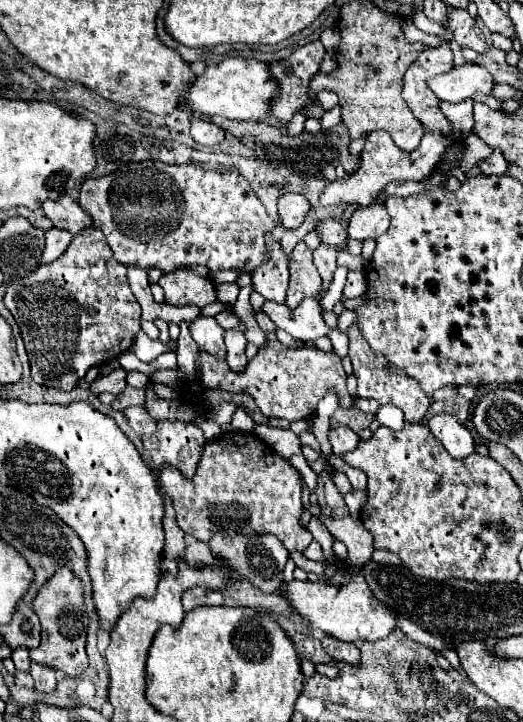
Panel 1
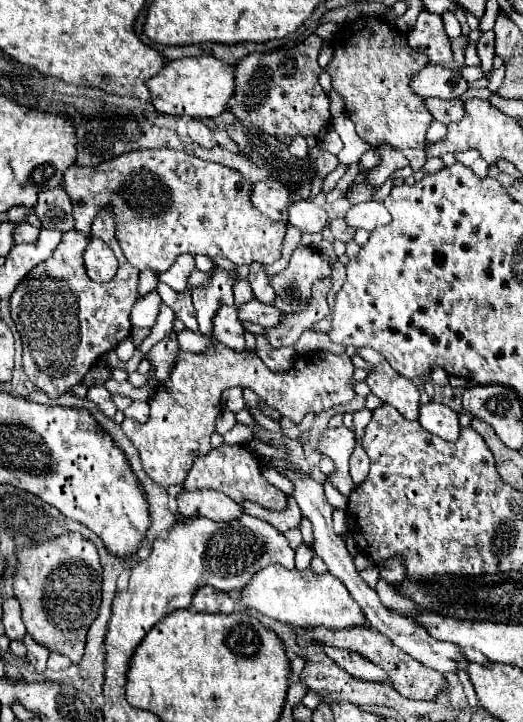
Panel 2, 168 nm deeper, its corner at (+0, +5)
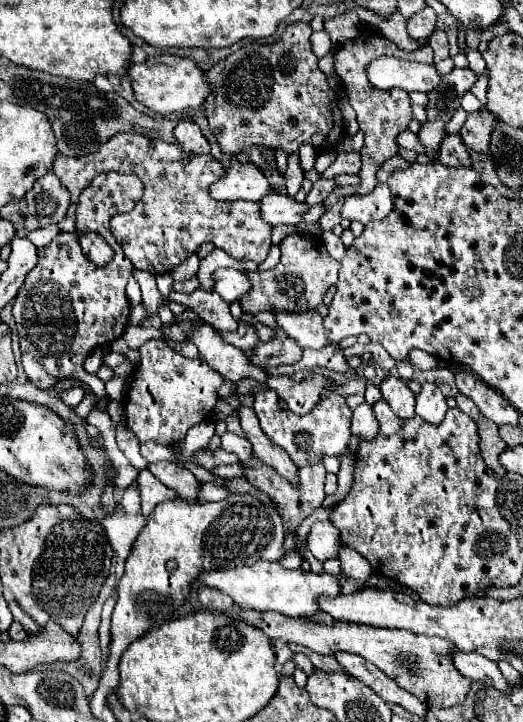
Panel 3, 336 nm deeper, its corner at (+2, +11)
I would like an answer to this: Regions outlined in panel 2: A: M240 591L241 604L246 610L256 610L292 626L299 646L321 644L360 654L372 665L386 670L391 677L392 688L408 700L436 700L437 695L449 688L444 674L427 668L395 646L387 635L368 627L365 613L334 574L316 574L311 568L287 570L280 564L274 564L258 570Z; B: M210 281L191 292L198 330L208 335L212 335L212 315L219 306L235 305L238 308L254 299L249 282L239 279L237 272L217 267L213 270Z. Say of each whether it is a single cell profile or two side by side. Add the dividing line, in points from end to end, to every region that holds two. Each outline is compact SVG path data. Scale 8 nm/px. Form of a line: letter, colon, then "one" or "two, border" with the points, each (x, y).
A: two, border (366, 624), (346, 626), (338, 629), (330, 629), (323, 625), (293, 627)
B: two, border (238, 278), (232, 285), (232, 300), (234, 304)

